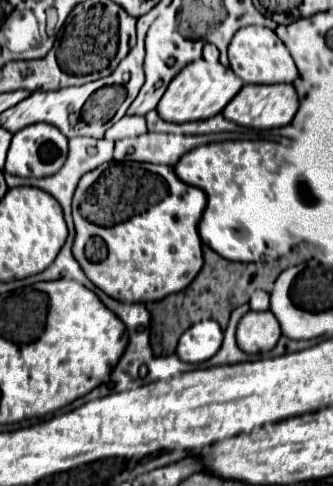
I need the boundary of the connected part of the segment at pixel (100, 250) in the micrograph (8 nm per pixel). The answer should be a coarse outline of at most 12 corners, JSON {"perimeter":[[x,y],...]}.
{"perimeter":[[205,193],[165,199],[113,227],[73,209],[73,257],[121,303],[179,293],[203,267]]}

